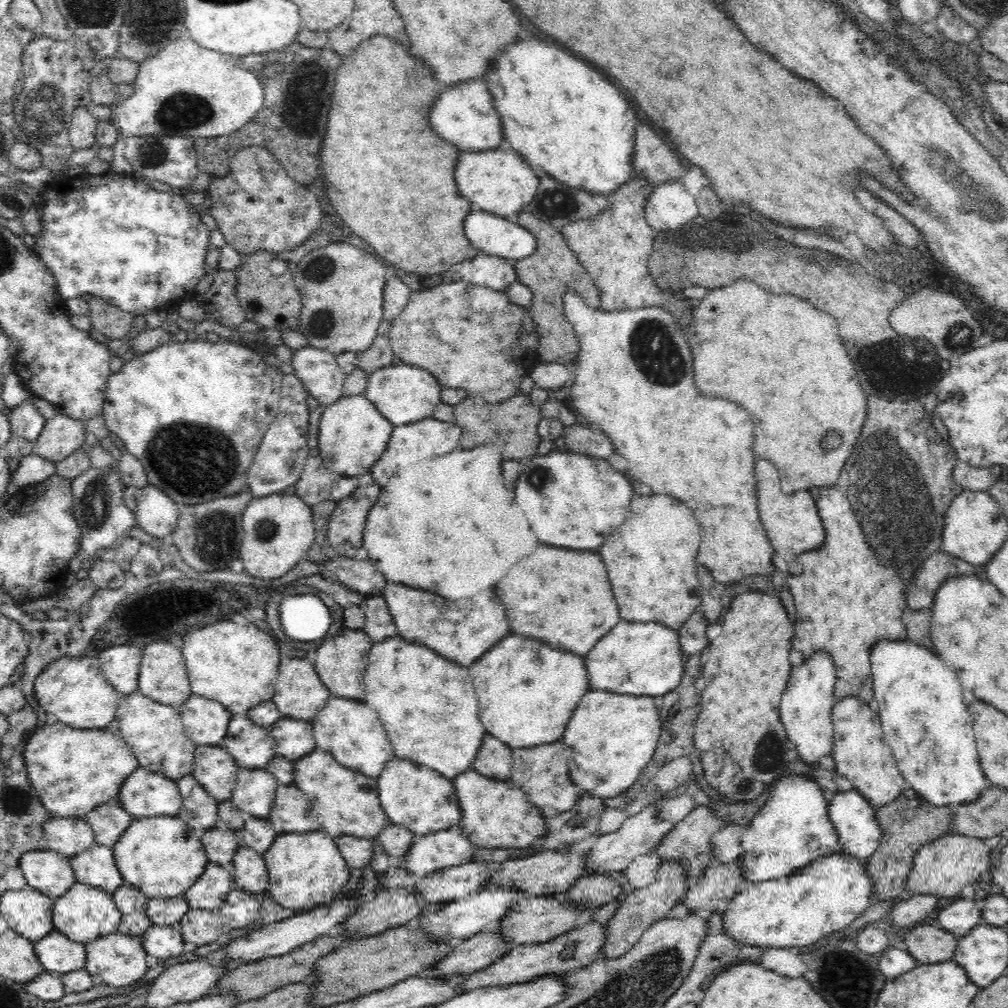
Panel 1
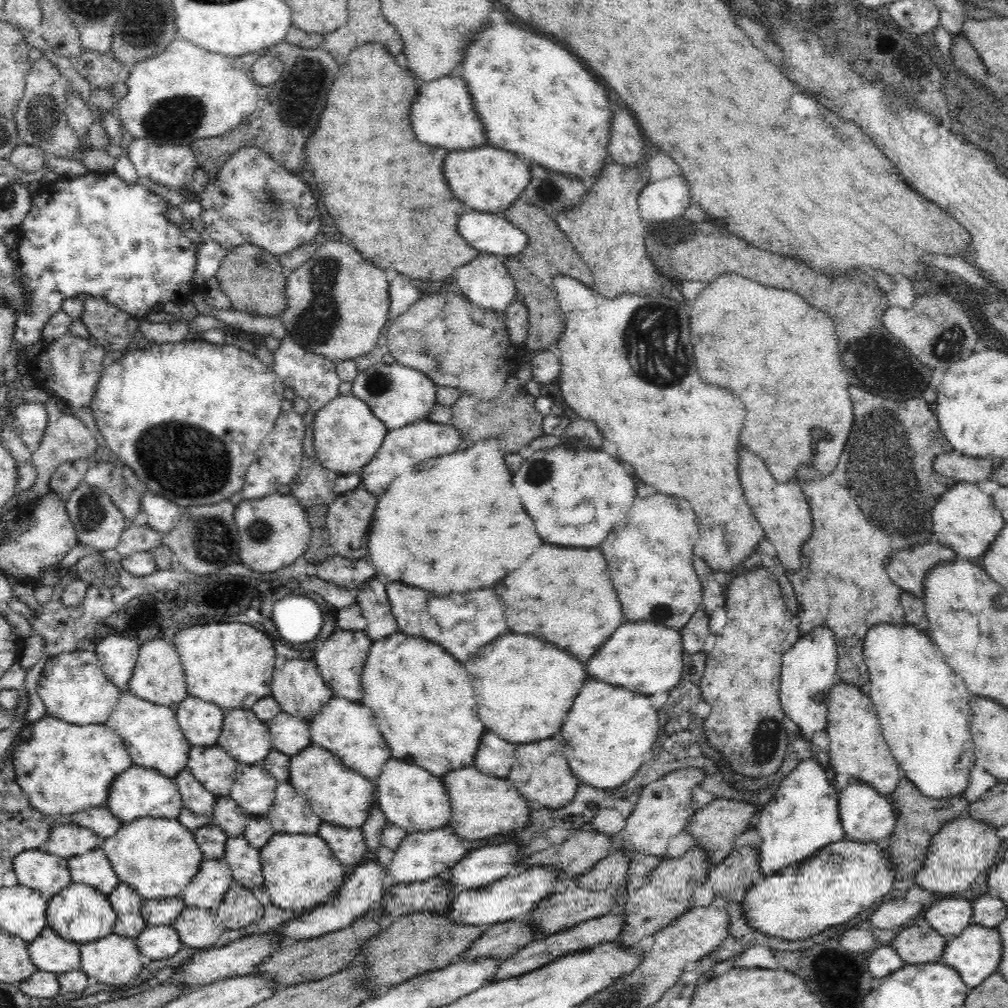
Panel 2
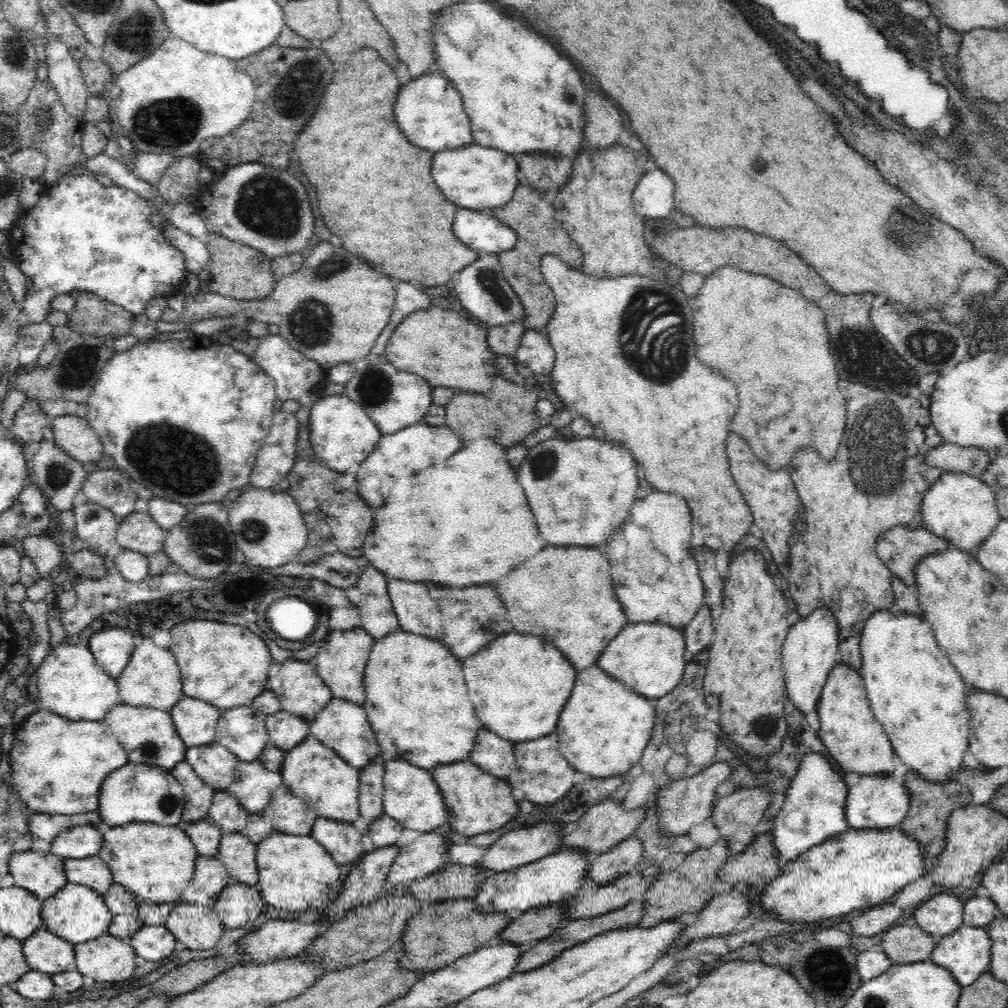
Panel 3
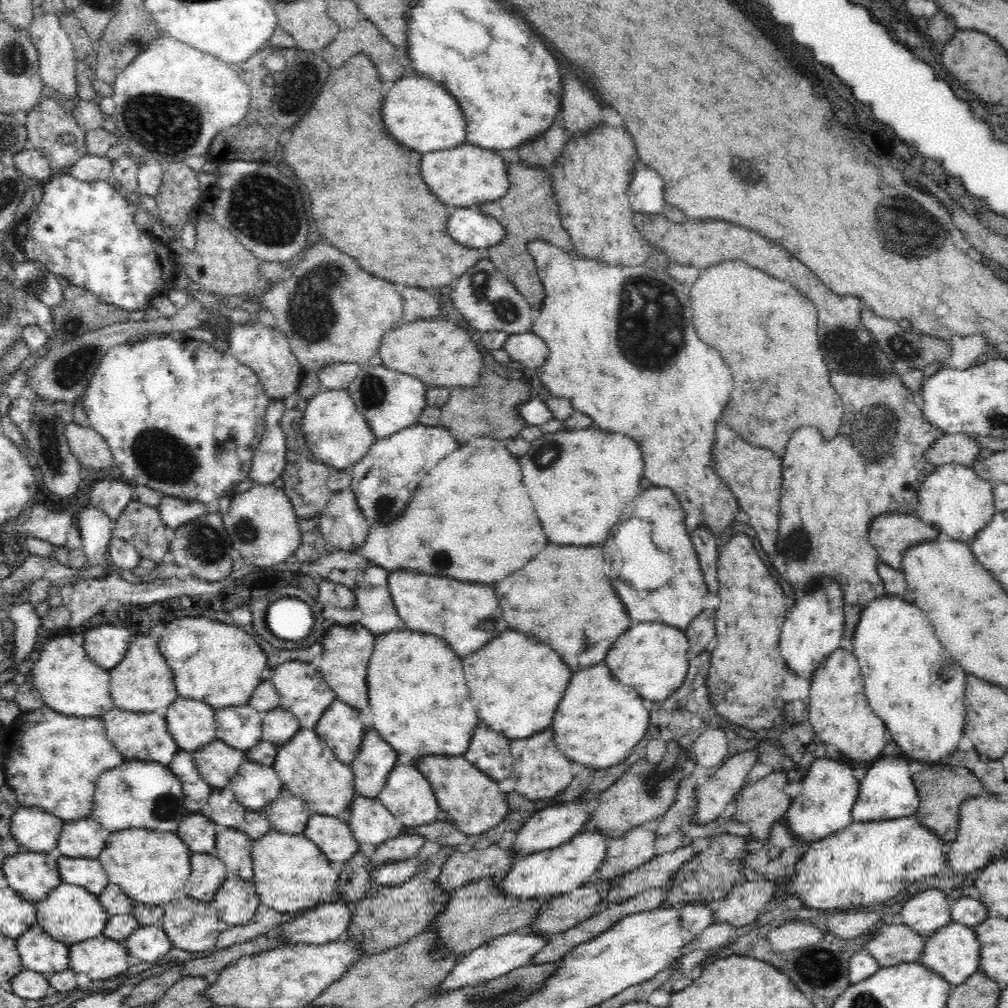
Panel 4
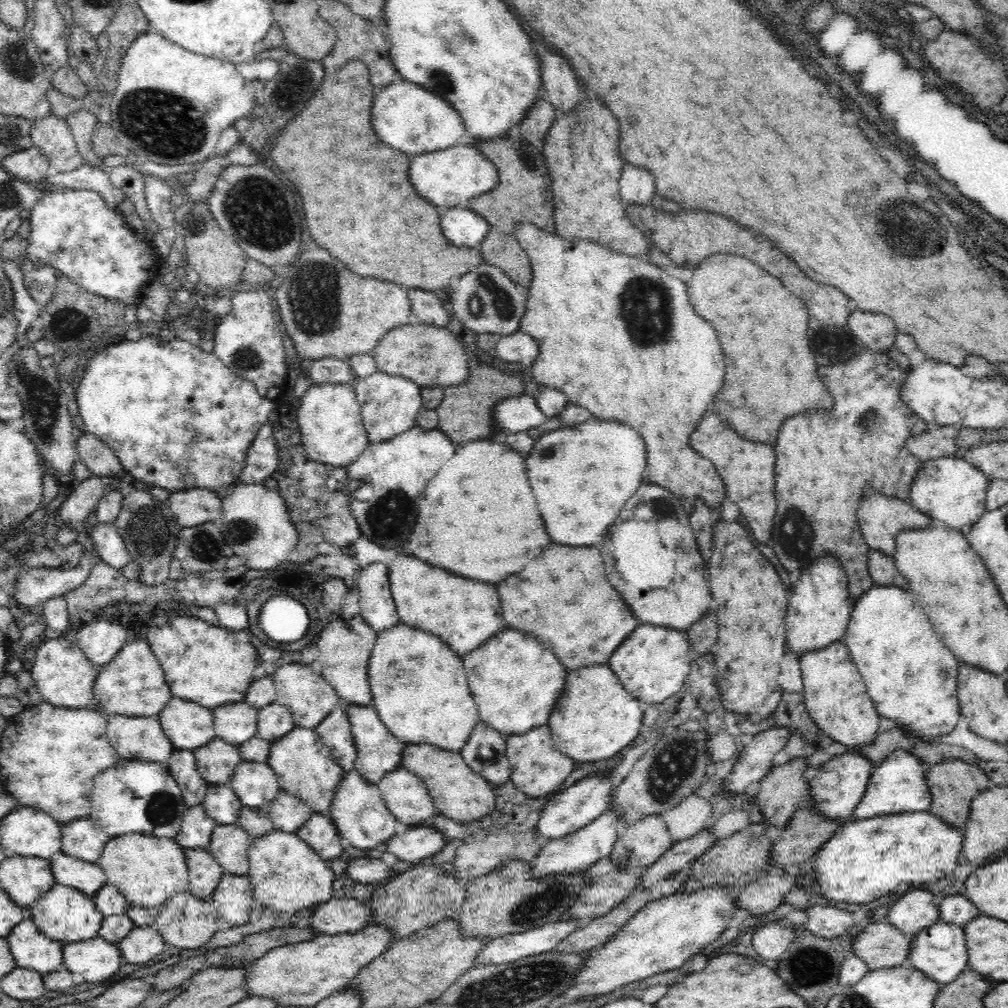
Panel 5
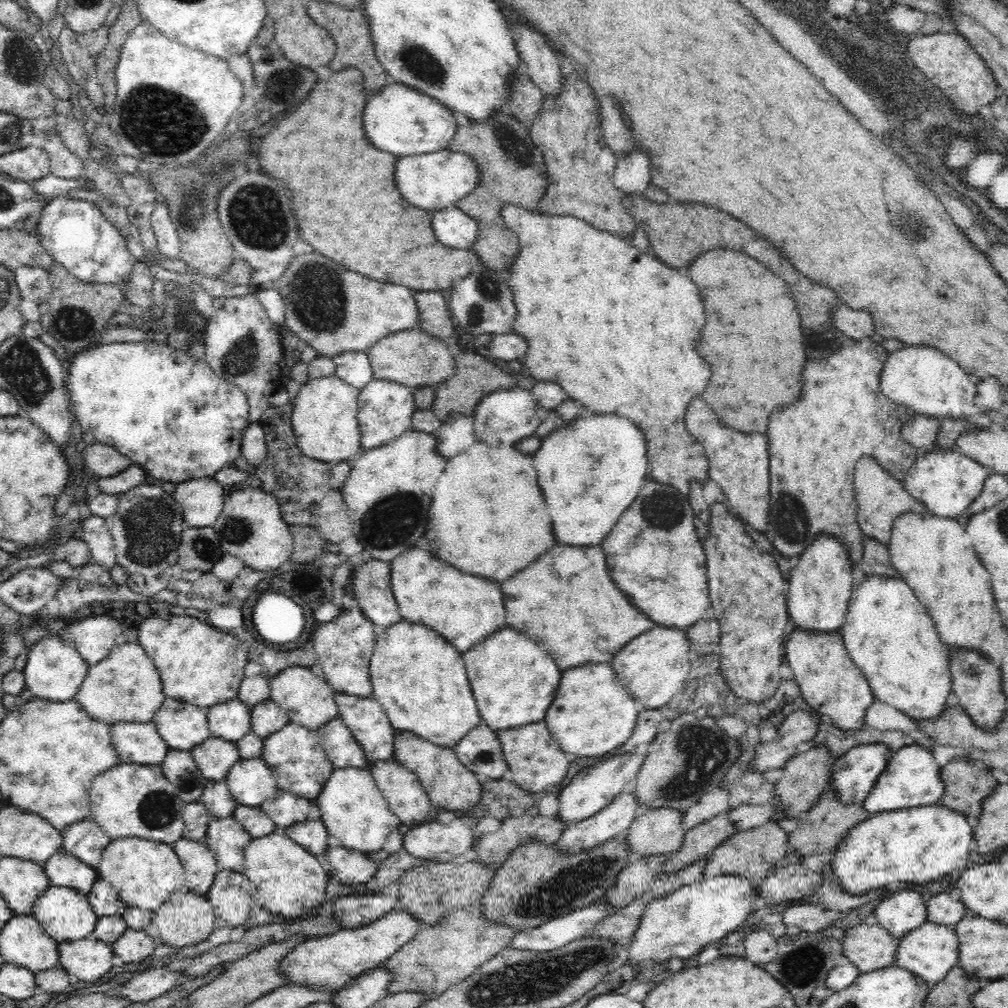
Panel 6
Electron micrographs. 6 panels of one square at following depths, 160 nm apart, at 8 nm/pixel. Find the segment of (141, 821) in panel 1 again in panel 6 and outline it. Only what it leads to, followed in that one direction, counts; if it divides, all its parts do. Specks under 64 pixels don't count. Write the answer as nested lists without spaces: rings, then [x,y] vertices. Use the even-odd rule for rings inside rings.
[[[137,837],[113,839],[104,849],[97,869],[100,879],[110,883],[127,906],[155,911],[174,891],[185,890],[185,869],[173,845]]]

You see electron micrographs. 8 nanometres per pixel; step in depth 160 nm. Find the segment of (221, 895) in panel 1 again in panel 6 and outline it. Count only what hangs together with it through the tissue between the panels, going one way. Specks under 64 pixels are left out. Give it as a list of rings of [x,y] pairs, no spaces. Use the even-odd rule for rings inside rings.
[[[184,836],[172,845],[185,869],[186,889],[206,896],[219,872],[214,853],[204,841]]]

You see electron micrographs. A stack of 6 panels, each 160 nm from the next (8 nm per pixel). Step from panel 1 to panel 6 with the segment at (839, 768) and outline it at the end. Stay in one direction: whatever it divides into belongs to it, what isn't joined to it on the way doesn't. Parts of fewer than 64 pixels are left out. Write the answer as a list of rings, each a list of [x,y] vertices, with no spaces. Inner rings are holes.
[[[796,628],[786,642],[788,662],[801,694],[816,716],[826,715],[841,730],[860,730],[866,709],[875,696],[864,673],[848,654],[841,632],[820,632]]]

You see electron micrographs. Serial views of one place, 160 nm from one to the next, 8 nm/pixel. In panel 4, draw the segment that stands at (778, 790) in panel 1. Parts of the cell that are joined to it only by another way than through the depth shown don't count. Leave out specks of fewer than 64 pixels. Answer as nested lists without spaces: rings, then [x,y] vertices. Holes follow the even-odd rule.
[[[826,758],[817,759],[801,780],[804,788],[793,798],[784,816],[790,831],[798,839],[813,843],[853,823],[852,806],[858,799],[860,789],[860,781],[854,777],[853,764]]]

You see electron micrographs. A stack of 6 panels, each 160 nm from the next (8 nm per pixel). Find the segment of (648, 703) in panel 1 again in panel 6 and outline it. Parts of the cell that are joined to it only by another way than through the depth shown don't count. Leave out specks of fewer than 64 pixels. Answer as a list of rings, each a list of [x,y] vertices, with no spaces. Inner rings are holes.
[[[586,664],[562,674],[560,688],[546,712],[546,722],[562,750],[603,759],[612,754],[622,740],[626,742],[626,738],[632,736],[640,709],[634,708],[634,698],[628,688],[620,684],[611,664]]]

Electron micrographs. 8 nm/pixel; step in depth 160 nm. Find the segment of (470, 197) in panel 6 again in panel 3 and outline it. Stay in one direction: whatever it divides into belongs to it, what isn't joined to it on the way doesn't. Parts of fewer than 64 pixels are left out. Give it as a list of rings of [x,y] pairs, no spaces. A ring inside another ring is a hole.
[[[521,181],[516,187],[514,196],[503,206],[491,210],[492,216],[507,224],[518,238],[512,250],[499,253],[500,267],[507,282],[516,291],[524,307],[526,326],[534,331],[546,328],[552,320],[555,309],[555,295],[553,290],[545,283],[541,273],[542,258],[546,254],[555,254],[572,269],[582,270],[584,266],[583,254],[569,234],[564,230],[561,222],[556,218],[555,206],[546,203],[542,193],[536,191],[528,183]]]

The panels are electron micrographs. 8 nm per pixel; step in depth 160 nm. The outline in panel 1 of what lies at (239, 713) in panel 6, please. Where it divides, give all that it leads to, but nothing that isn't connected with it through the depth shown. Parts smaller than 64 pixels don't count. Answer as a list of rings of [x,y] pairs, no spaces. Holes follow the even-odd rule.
[[[233,714],[231,716],[227,736],[221,743],[221,746],[228,751],[232,759],[243,768],[262,769],[276,756],[272,738],[268,736],[268,732],[264,727],[254,724],[248,714]]]

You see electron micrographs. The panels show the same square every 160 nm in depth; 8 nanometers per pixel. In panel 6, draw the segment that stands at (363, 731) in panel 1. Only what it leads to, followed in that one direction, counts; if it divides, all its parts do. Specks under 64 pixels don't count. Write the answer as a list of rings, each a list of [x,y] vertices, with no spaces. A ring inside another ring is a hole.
[[[339,716],[318,728],[317,732],[320,736],[320,744],[334,768],[365,769],[367,767],[362,746]]]

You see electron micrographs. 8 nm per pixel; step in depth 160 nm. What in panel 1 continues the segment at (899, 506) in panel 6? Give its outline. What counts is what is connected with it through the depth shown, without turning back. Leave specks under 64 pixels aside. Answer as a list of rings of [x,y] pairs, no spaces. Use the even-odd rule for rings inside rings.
[[[936,551],[931,554],[914,572],[912,578],[907,577],[905,584],[905,597],[907,606],[914,609],[933,608],[933,600],[936,596],[937,588],[951,576],[964,574],[974,574],[974,566],[968,564],[965,560],[954,555]]]

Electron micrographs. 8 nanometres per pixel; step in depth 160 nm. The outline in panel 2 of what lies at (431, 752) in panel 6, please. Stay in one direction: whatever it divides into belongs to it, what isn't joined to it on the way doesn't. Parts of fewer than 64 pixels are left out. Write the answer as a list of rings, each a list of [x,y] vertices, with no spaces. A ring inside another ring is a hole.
[[[475,764],[448,772],[441,779],[452,804],[452,816],[448,825],[465,843],[524,828],[529,823],[533,805],[515,788],[512,780],[492,778],[477,770]]]

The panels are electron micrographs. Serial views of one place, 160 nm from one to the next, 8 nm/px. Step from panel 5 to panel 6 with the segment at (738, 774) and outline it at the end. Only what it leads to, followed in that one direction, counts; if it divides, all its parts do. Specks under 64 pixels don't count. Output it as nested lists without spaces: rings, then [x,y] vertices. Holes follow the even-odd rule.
[[[795,710],[786,715],[782,724],[778,726],[778,736],[772,742],[758,744],[753,759],[753,768],[762,773],[774,768],[785,768],[785,765],[796,756],[796,748],[803,742],[812,741],[819,732],[818,716],[807,710]]]

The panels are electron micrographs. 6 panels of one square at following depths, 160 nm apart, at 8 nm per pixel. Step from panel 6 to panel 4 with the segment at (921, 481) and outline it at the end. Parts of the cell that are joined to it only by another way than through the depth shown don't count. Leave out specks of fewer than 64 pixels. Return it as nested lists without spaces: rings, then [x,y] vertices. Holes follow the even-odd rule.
[[[956,463],[937,466],[921,482],[916,515],[938,529],[942,536],[966,542],[976,537],[996,512],[993,487],[991,481],[978,476],[972,466]]]

